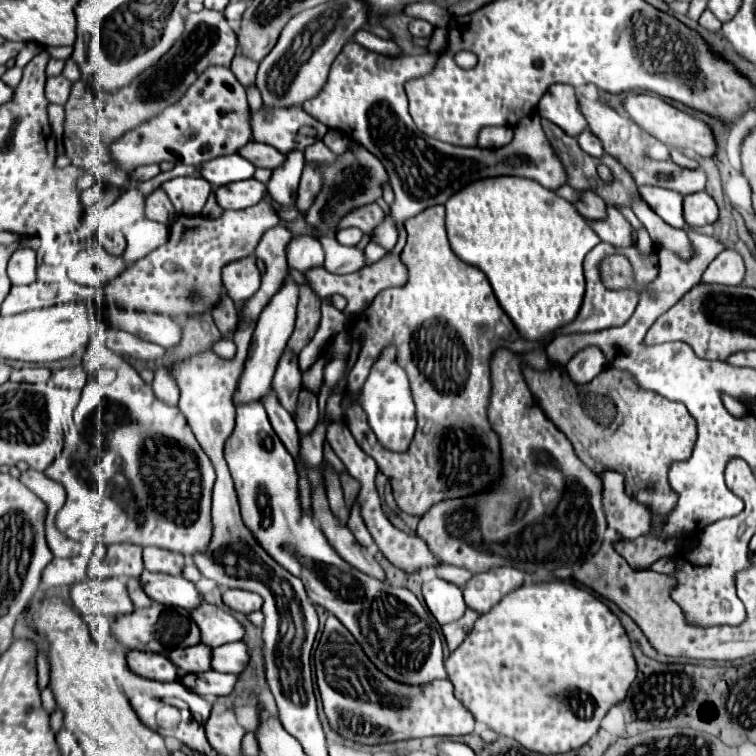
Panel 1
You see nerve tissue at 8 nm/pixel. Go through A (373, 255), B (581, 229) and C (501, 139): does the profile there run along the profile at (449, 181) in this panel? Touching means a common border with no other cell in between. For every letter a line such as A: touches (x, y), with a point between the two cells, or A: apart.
A: touches (379, 245)
B: touches (500, 175)
C: touches (498, 147)

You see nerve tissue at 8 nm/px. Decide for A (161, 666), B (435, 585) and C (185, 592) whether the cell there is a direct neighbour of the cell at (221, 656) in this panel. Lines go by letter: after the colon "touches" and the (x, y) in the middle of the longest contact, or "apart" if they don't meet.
A: apart
B: apart
C: apart

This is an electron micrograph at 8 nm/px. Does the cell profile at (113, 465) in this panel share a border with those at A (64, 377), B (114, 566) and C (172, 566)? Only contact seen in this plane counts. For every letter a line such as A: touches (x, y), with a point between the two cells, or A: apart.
A: touches (86, 375)
B: touches (127, 543)
C: touches (156, 546)

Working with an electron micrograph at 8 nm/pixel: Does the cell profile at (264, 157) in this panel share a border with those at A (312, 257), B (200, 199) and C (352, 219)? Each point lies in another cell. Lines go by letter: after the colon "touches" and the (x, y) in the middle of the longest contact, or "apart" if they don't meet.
A: apart
B: apart
C: apart

